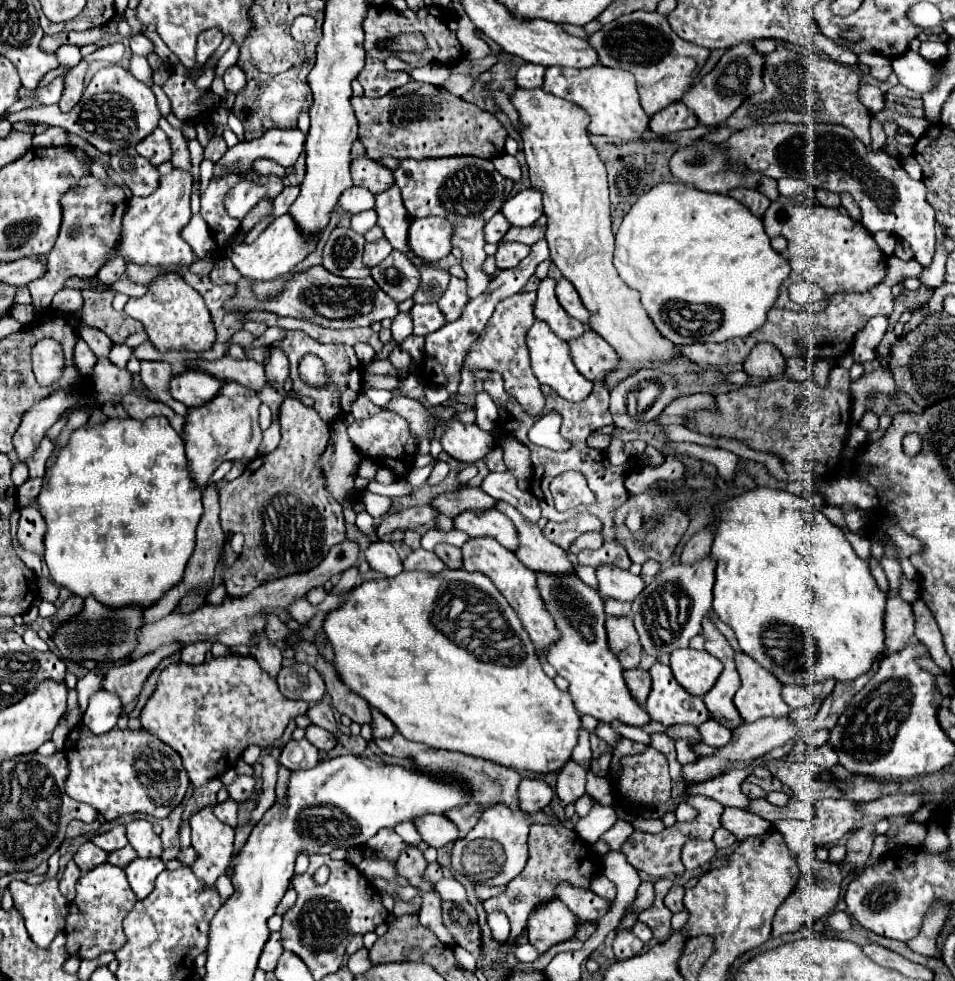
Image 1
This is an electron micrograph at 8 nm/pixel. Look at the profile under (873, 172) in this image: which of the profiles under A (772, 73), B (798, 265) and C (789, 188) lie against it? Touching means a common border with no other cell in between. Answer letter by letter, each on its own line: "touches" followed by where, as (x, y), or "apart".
A: touches (808, 124)
B: touches (866, 228)
C: touches (797, 178)

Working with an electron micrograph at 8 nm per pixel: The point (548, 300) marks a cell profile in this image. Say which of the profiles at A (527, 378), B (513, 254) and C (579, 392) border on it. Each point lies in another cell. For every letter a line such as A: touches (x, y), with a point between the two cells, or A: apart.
A: touches (534, 305)
B: apart
C: touches (551, 330)

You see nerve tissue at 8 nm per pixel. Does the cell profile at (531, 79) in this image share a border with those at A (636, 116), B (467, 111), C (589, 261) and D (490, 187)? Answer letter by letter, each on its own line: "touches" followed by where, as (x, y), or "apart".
A: touches (543, 77)
B: apart
C: touches (528, 89)
D: apart

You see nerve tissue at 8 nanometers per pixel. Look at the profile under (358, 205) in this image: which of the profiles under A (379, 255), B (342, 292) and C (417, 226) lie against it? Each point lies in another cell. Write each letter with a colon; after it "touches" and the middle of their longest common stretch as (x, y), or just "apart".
A: apart
B: apart
C: apart

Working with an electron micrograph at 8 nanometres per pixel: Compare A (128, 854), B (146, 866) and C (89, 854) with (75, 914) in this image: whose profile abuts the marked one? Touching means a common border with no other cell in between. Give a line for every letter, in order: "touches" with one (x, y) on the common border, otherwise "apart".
A: touches (115, 865)
B: touches (129, 885)
C: touches (93, 868)

